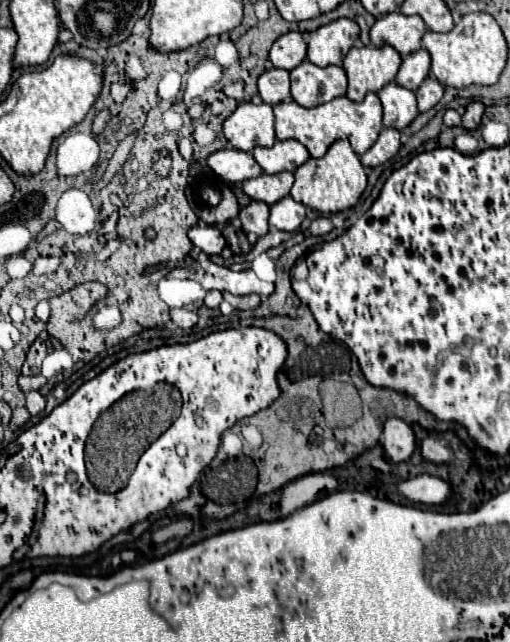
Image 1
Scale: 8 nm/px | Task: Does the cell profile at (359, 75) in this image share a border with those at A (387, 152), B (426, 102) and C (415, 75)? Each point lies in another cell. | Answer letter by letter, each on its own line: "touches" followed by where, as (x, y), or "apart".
A: apart
B: apart
C: touches (398, 68)

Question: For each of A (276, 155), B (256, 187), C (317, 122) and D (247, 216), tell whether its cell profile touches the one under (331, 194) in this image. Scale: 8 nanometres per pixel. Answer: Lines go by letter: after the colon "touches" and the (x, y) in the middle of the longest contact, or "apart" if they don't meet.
A: touches (302, 164)
B: touches (292, 184)
C: touches (333, 143)
D: apart

